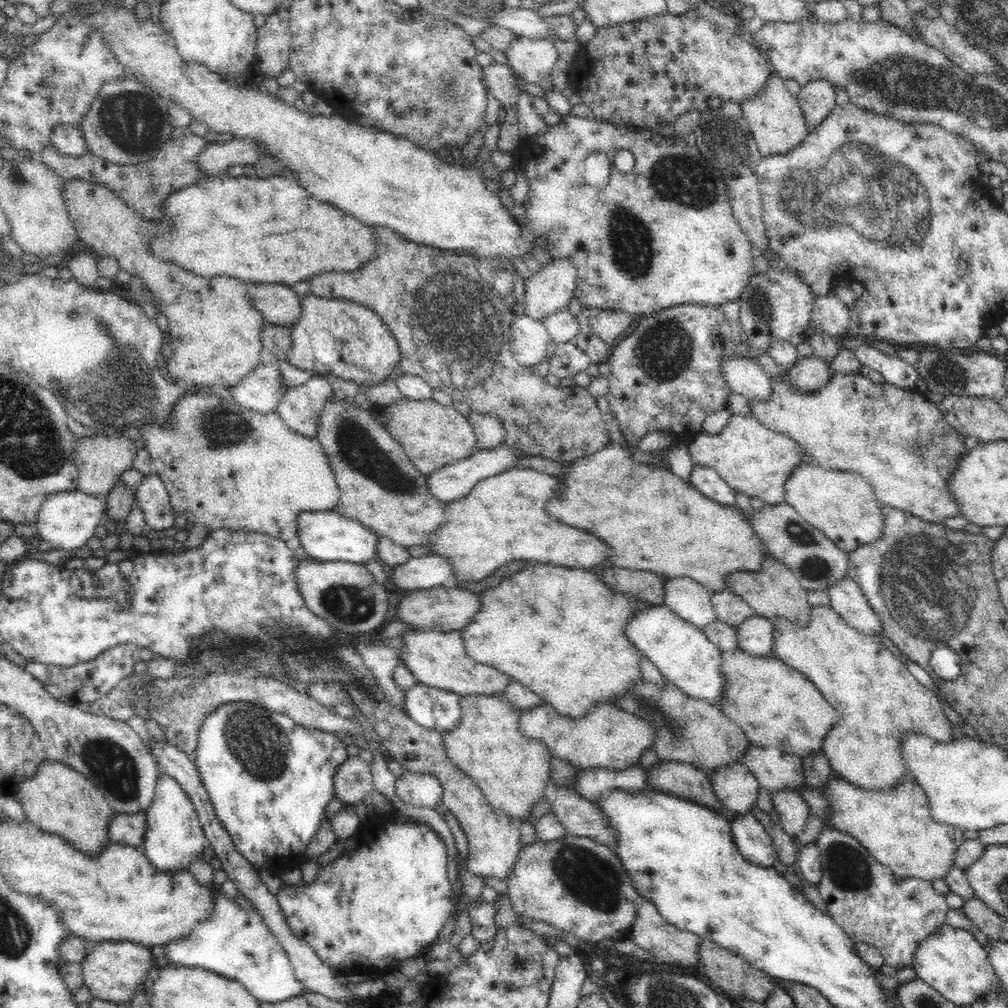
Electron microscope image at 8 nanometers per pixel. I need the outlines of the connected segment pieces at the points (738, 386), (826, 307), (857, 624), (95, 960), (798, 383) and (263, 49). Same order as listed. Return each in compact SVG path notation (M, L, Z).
M732 357L722 364L723 377L734 394L741 394L747 399L767 401L771 399L772 387L768 373L758 364L758 361L750 357Z
M836 295L815 296L809 325L830 336L846 333L852 309Z
M848 577L836 582L828 592L829 605L854 629L878 638L878 632L885 634L879 616L868 604L860 588Z
M128 941L96 942L81 960L83 985L90 991L92 997L114 1004L130 1002L136 988L144 986L144 982L154 974L154 968L156 966L148 947Z
M804 353L789 369L788 383L800 393L811 393L820 390L831 379L829 364Z
M282 8L268 15L265 24L258 29L256 65L266 78L277 78L282 70L288 69L291 51L289 22L289 11Z

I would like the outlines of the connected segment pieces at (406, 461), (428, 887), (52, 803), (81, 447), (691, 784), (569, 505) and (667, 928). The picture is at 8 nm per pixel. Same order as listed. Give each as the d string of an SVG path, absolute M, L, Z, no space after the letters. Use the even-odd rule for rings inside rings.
M330 397L318 415L315 437L327 453L339 485L339 502L334 511L405 549L426 546L432 531L446 524L448 502L431 495L427 476L415 467L403 445L382 427L370 410L348 407L344 399Z
M386 824L386 830L374 830L370 832L370 846L362 846L364 850L354 849L354 852L344 852L339 855L333 862L320 866L317 878L308 884L297 884L295 886L282 886L275 897L279 904L279 909L286 917L286 924L292 929L298 938L301 938L310 948L315 950L315 953L323 960L330 968L346 968L353 970L353 966L376 966L376 968L390 969L396 966L400 961L406 958L422 957L424 951L435 943L438 939L438 932L444 928L446 920L452 916L452 911L455 909L455 900L452 897L452 884L450 878L446 876L446 862L448 854L446 854L446 844L444 840L432 832L426 824Z
M46 759L39 764L33 777L19 782L14 787L13 793L30 823L45 833L60 835L84 855L95 857L110 843L107 830L111 816L115 815L116 811L104 798L104 793L76 769L60 761Z
M98 434L94 438L80 438L80 444L76 446L74 458L76 466L79 468L79 485L77 490L88 493L92 496L107 496L114 488L114 484L118 484L118 476L132 468L132 462L136 454L136 448L132 444L132 440L126 438L118 438L118 436L104 436Z
M661 761L647 771L647 781L652 790L704 805L718 811L729 821L736 815L740 815L738 812L725 809L714 795L709 772L701 771L695 766L674 761Z
M615 441L608 442L594 454L576 459L557 479L563 481L562 494L548 502L548 514L556 516L556 521L560 520L562 524L586 530L604 540L604 544L612 548L612 556L608 556L609 566L642 570L668 579L688 578L715 593L727 590L727 578L732 573L758 572L762 570L763 560L770 557L764 543L750 527L750 511L710 500L669 469L634 461L632 449Z
M642 899L639 902L635 921L632 923L626 938L632 940L632 942L635 942L640 948L647 950L652 955L657 956L657 960L660 962L679 964L683 967L694 967L699 964L699 944L702 943L702 938L692 934L692 932L686 932L668 924L656 910L656 905L651 900Z

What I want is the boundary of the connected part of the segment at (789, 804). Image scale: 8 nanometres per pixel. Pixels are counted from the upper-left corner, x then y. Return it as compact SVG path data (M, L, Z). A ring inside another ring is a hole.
M788 790L780 792L773 792L771 795L773 815L777 819L780 826L790 835L792 838L802 832L802 828L805 827L808 815L811 812L810 805L797 793Z

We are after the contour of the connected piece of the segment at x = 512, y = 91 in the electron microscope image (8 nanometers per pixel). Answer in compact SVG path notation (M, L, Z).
M490 64L488 68L484 68L484 75L488 77L489 92L500 101L504 109L516 106L520 90L516 87L515 76L507 65Z

